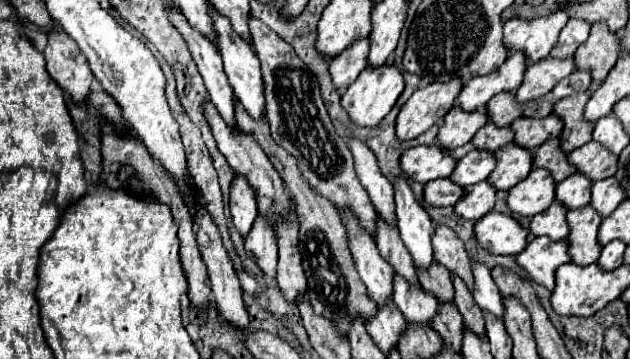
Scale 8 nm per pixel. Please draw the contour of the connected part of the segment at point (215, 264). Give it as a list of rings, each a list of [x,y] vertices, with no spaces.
[[[205,206],[197,208],[195,222],[197,222],[197,242],[199,242],[201,258],[207,264],[207,272],[209,272],[209,280],[211,280],[211,288],[213,288],[213,300],[219,308],[219,314],[235,330],[245,330],[245,328],[249,328],[249,314],[247,314],[247,308],[245,308],[245,302],[243,302],[243,292],[241,292],[241,286],[239,286],[239,278],[237,278],[237,272],[233,270],[233,264],[227,256],[227,250],[221,244],[221,236],[217,232],[217,226],[215,226],[211,214],[205,210]]]

